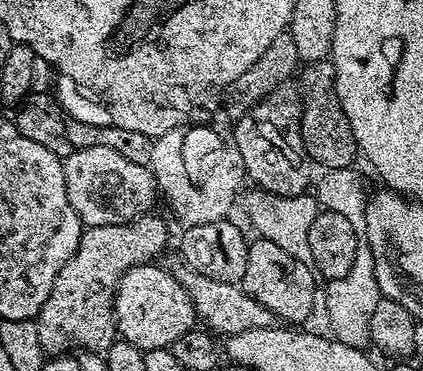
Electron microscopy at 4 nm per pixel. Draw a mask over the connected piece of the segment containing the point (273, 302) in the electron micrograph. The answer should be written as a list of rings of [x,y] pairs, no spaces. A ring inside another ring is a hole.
[[[254,237],[249,242],[247,252],[247,270],[243,272],[240,285],[263,308],[273,313],[274,319],[285,324],[305,324],[313,310],[313,301],[318,301],[319,286],[313,283],[315,274],[302,261],[263,237]],[[282,318],[282,319],[281,319]]]

